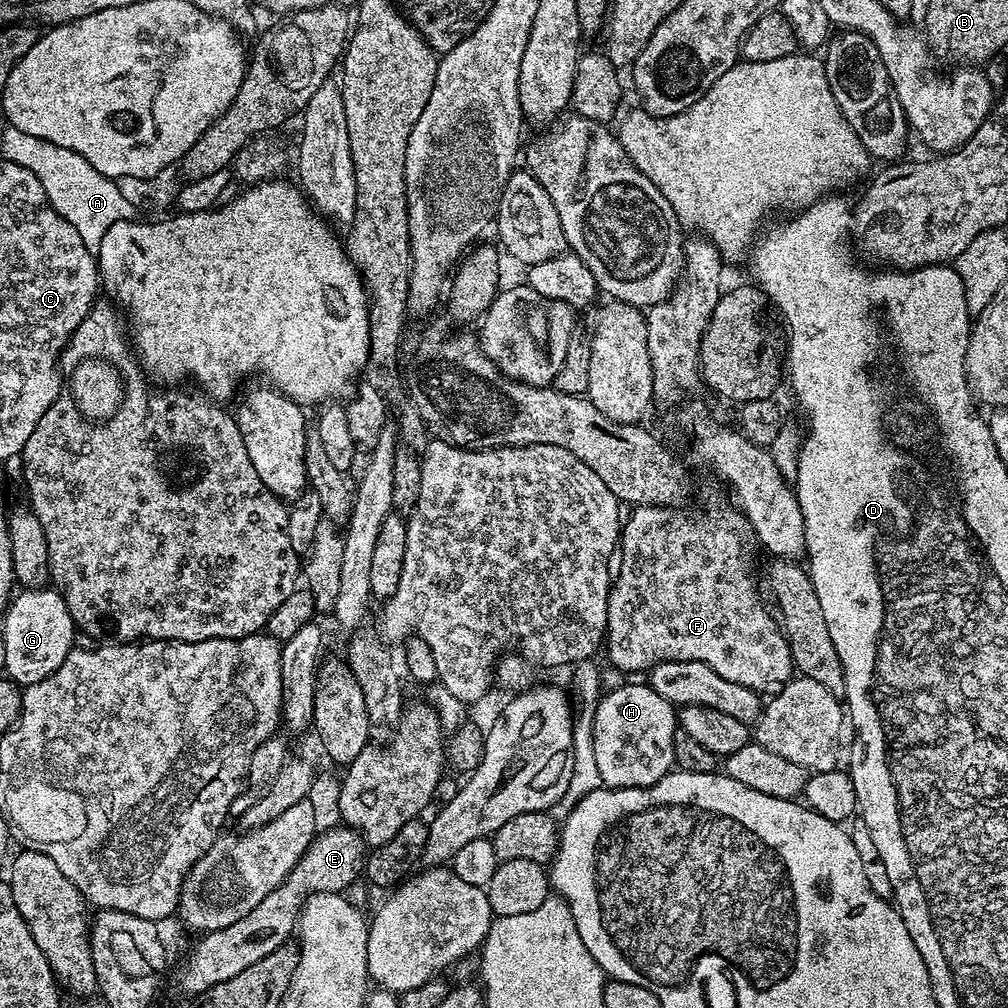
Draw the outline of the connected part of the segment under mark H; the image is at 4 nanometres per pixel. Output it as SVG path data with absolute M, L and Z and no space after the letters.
M647 683L624 684L613 692L605 691L592 723L594 755L602 785L609 788L649 788L675 765L673 739L678 727L677 709Z

